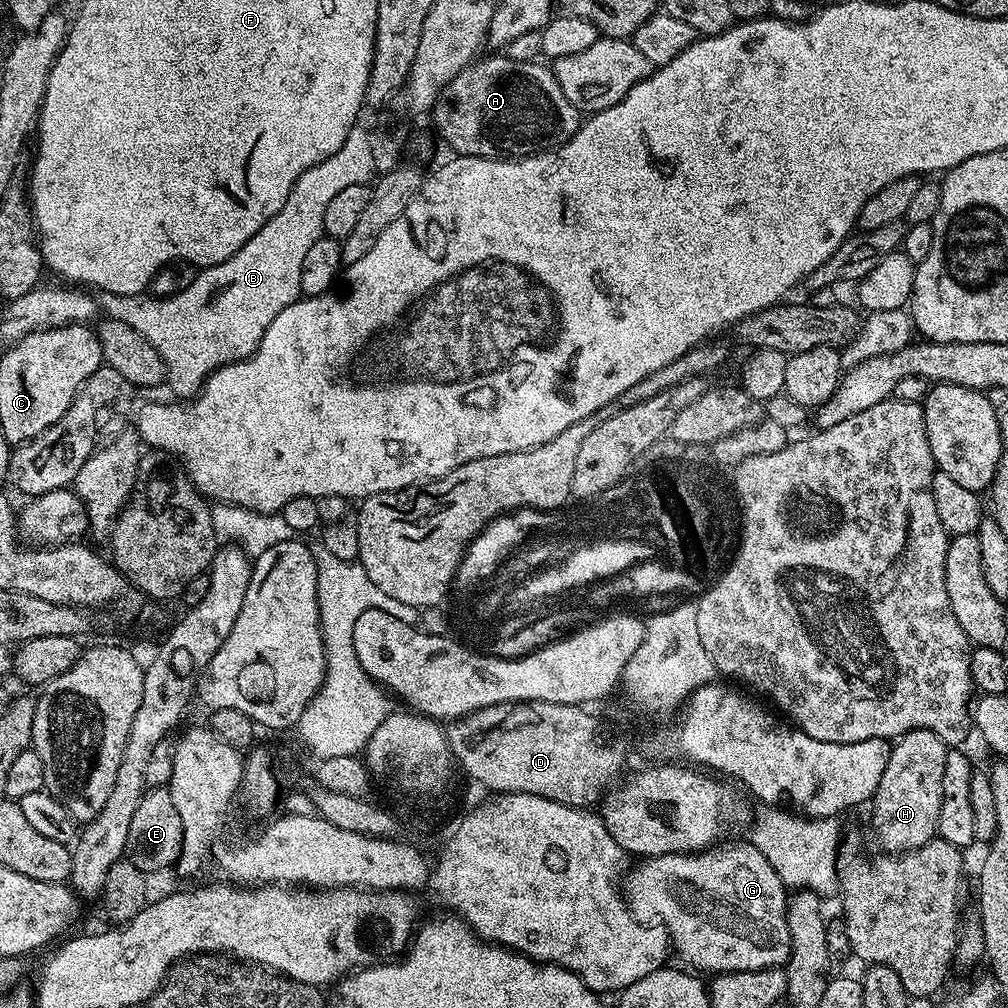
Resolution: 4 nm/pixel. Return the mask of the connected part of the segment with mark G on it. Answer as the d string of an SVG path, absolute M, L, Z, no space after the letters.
M750 842L724 843L695 854L679 852L641 859L640 868L633 872L631 869L622 880L622 895L632 917L649 926L659 922L668 934L675 955L677 952L685 965L701 968L696 969L701 973L749 972L787 965L790 954L790 926L786 922L789 889L782 878L778 878L774 866L770 866L768 857Z

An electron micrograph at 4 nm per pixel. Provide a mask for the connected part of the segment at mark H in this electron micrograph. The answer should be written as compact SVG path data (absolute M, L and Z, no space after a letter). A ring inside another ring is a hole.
M910 730L892 744L890 762L886 762L886 774L882 774L882 782L878 782L878 790L872 795L872 828L876 831L876 840L883 851L888 854L909 852L936 836L938 826L938 810L942 806L942 774L946 774L946 758L950 751L938 734L930 730Z

